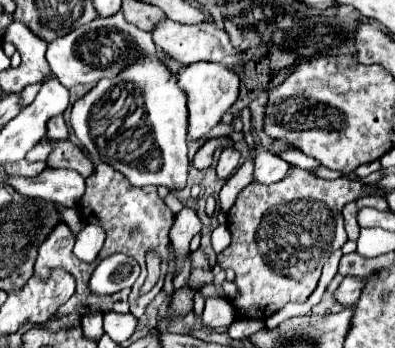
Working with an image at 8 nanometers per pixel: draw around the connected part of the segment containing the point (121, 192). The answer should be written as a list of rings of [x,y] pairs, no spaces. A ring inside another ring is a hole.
[[[109,164],[97,166],[97,172],[87,178],[87,192],[81,198],[79,204],[81,214],[87,222],[101,224],[107,230],[105,248],[101,250],[99,258],[107,258],[117,252],[125,252],[141,262],[145,262],[145,254],[155,250],[161,256],[161,280],[159,284],[145,296],[137,296],[131,300],[131,314],[141,318],[145,312],[145,306],[151,302],[151,298],[161,290],[165,272],[167,272],[167,244],[169,244],[169,230],[173,226],[173,212],[165,206],[165,202],[157,196],[155,186],[143,186],[135,188],[121,172],[113,170]]]

